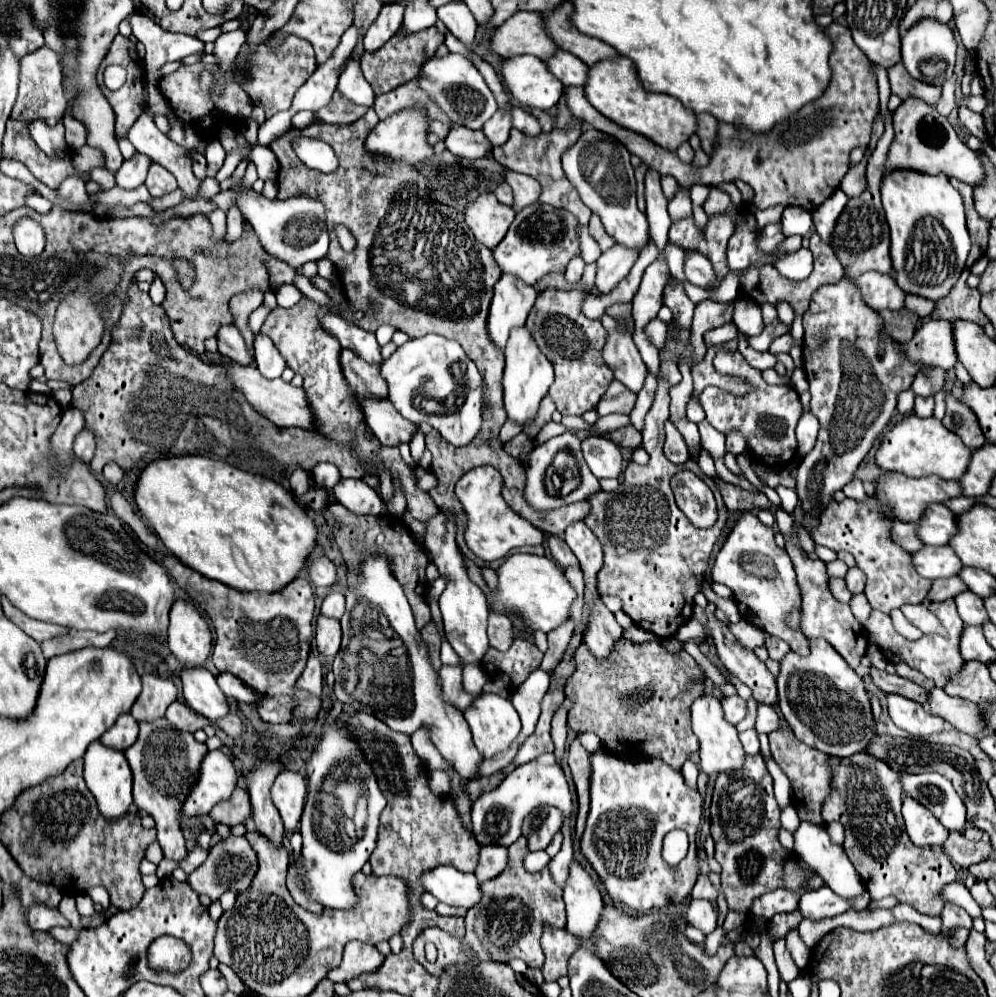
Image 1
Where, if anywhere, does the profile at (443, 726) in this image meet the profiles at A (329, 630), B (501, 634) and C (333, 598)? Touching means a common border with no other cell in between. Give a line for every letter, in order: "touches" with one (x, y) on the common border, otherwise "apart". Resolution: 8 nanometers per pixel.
A: touches (340, 640)
B: apart
C: touches (344, 601)

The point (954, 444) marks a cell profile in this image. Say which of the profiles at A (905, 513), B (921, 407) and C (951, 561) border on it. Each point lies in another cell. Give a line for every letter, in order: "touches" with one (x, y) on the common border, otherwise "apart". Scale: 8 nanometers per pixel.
A: touches (925, 476)
B: touches (921, 417)
C: apart

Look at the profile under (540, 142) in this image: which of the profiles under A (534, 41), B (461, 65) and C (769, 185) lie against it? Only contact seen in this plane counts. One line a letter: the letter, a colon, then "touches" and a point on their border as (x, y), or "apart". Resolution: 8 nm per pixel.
A: apart
B: apart
C: touches (571, 112)

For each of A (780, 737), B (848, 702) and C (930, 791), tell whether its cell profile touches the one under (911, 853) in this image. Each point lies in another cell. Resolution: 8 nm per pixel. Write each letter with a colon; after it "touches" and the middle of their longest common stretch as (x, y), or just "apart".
A: touches (829, 789)
B: touches (846, 757)
C: touches (901, 787)

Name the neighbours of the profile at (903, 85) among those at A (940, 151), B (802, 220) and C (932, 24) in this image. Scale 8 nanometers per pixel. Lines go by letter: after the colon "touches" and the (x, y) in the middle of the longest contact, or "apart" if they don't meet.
A: touches (920, 99)
B: apart
C: touches (918, 79)

